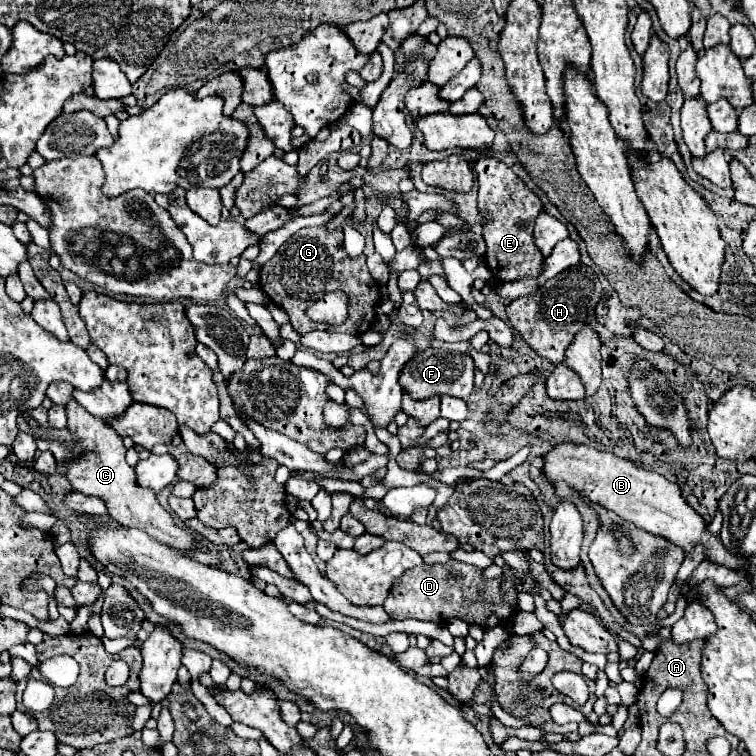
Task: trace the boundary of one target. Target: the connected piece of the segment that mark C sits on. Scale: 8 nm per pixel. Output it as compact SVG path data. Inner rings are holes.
M75 400L67 404L67 416L69 416L69 430L75 434L75 446L81 448L81 456L67 464L65 476L71 482L71 486L87 496L97 496L105 500L109 508L109 516L113 516L121 526L141 528L149 532L155 540L161 540L163 544L169 544L175 550L183 552L195 552L197 540L193 534L189 534L185 528L177 526L173 516L161 508L161 504L155 498L155 492L149 492L147 488L137 488L137 482L133 480L135 472L125 462L125 446L121 436L113 432L111 428L105 428L103 420L97 420L95 416L89 416L85 408L81 408Z

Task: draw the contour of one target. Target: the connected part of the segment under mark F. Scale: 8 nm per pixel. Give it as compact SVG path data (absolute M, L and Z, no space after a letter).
M423 350L403 366L399 374L399 384L401 388L413 398L413 400L427 400L431 396L455 396L461 400L467 400L469 394L473 392L473 370L475 364L467 352L463 354L451 354L445 350Z

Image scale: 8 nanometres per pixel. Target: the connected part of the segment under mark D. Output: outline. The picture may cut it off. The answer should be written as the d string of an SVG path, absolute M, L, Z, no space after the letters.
M457 560L433 566L421 564L405 572L401 584L397 584L397 592L391 592L391 596L385 600L385 612L393 620L415 618L437 624L445 624L451 618L461 618L469 626L489 630L493 626L505 624L517 614L517 582L523 582L523 578L523 572L511 568L511 574L505 574L503 570L495 580L485 580L481 568Z

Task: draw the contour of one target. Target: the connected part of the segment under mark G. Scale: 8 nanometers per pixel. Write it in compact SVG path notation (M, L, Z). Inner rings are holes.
M313 226L303 228L297 234L293 234L279 250L277 254L263 264L259 272L259 288L289 314L289 322L295 332L301 336L311 330L329 330L329 332L347 332L347 334L365 334L375 324L377 306L381 304L381 290L379 284L371 278L367 266L361 266L365 262L365 256L351 258L343 246L343 230L337 228L333 232L327 232L325 226ZM343 290L349 298L349 316L341 326L323 326L309 316L305 316L305 310L319 300L319 296L325 296L327 292Z

